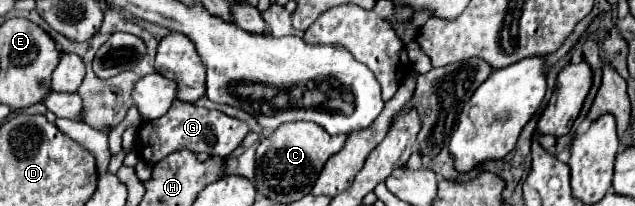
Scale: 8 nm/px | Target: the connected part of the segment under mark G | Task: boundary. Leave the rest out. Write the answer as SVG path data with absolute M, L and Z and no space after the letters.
M176 99L164 117L160 117L156 121L146 121L146 125L140 127L138 137L136 137L136 151L148 163L158 163L166 155L180 151L180 149L190 149L192 153L228 157L244 141L244 137L248 133L250 133L248 125L240 119L234 119L220 111L210 111L210 109L196 107L196 105Z

